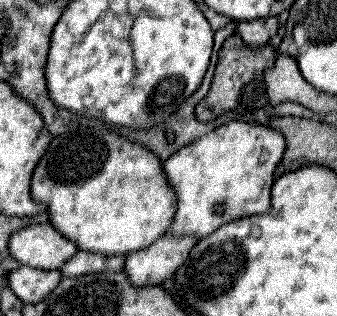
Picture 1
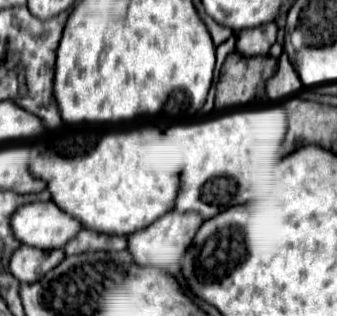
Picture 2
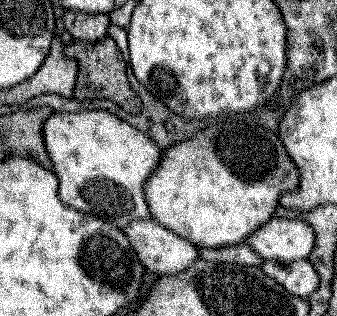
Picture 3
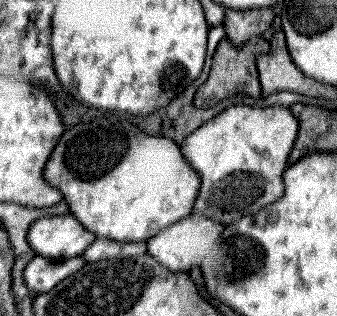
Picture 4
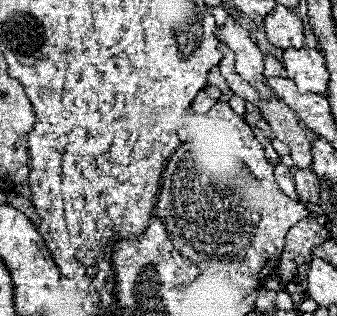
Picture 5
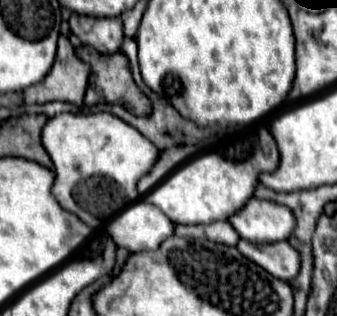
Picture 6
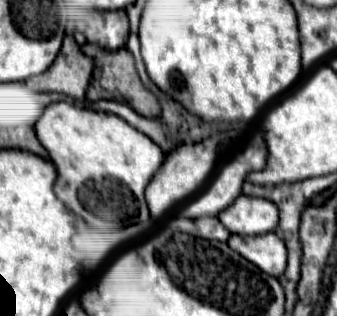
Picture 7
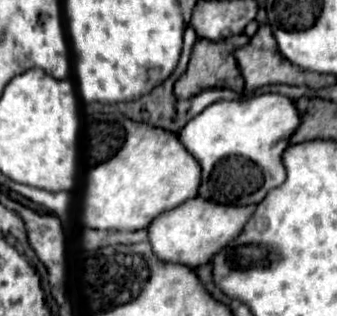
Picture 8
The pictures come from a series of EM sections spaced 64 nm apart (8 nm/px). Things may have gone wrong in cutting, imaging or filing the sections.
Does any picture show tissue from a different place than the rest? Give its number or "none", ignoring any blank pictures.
5

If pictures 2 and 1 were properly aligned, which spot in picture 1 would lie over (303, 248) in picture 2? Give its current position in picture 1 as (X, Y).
(306, 259)

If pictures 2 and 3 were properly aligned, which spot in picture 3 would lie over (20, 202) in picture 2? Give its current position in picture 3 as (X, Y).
(311, 221)

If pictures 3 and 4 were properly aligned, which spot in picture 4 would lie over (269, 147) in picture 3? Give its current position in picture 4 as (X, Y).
(67, 147)

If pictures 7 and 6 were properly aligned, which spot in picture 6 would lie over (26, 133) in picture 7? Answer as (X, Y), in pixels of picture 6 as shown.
(28, 140)

